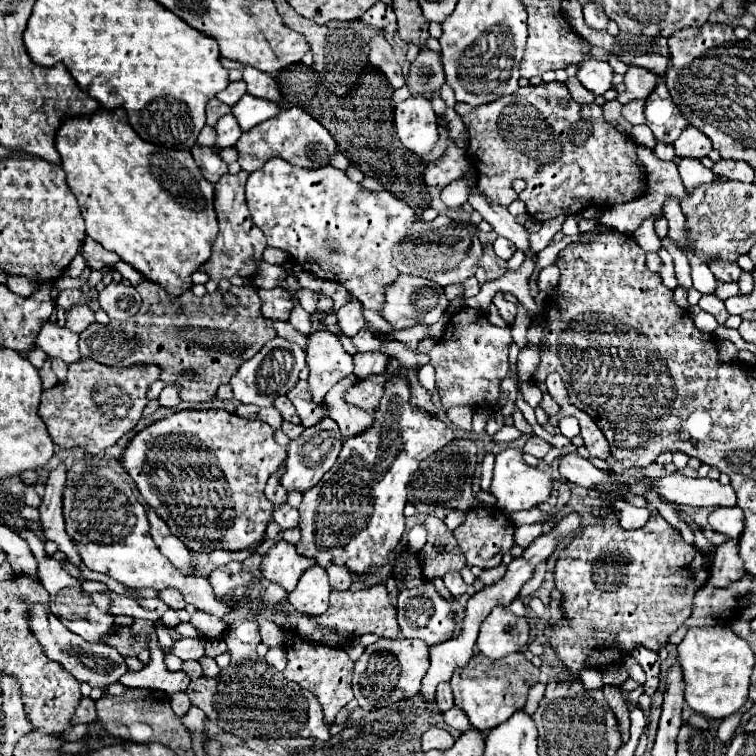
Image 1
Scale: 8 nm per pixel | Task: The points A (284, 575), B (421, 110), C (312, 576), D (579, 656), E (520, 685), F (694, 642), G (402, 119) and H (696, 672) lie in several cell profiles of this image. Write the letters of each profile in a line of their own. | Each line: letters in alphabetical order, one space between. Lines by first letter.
A
B G
C
D
E
F H

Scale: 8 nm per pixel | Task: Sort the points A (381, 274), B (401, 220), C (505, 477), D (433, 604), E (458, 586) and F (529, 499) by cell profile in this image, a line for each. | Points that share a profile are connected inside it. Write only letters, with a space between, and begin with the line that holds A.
A B
C F
D
E

